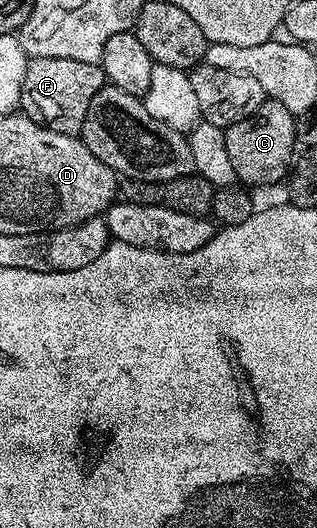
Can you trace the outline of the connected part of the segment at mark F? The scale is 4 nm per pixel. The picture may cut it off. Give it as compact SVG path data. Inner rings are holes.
M41 57L27 64L24 84L21 85L19 107L22 114L57 133L78 136L83 130L89 101L105 86L105 76L99 63L69 61L69 57Z

